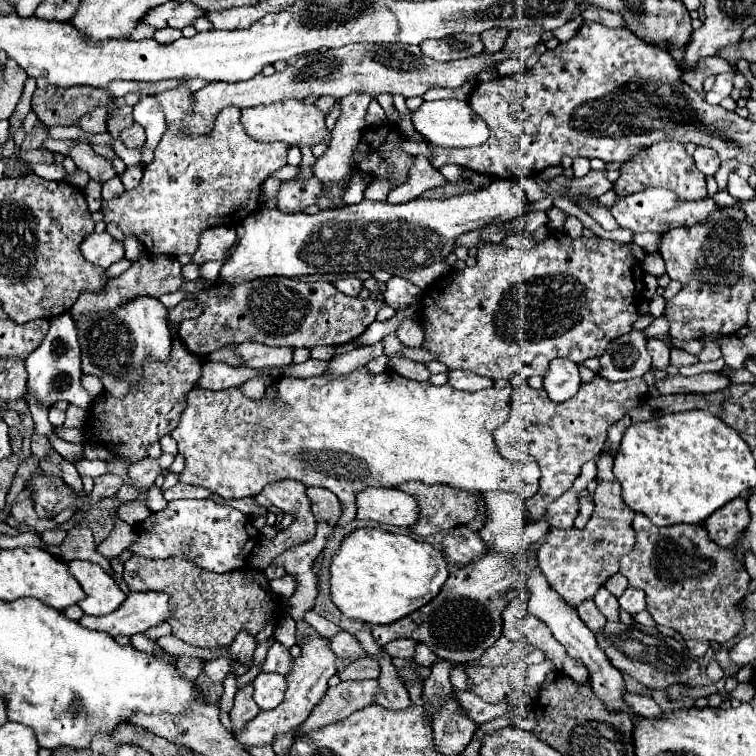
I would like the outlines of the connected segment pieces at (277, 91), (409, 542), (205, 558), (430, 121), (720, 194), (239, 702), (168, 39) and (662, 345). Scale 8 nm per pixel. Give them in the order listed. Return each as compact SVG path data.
M348 44L338 50L324 50L314 52L306 58L298 58L294 64L288 64L286 70L274 72L272 76L256 74L250 80L244 80L240 84L228 84L228 82L210 82L202 90L192 94L192 108L188 110L184 118L184 132L194 136L204 136L212 132L212 126L216 122L216 116L226 106L238 106L252 108L260 104L272 104L288 98L304 100L310 94L324 96L330 94L334 98L342 98L350 92L368 92L372 96L378 96L382 92L388 94L402 94L406 98L410 96L422 96L430 88L458 88L468 78L478 76L484 70L496 70L498 62L492 60L490 52L482 52L470 58L452 60L452 62L436 62L422 54L420 46L408 46L408 44Z
M356 528L332 556L330 598L350 620L392 624L428 604L440 592L446 578L448 564L432 544L382 528Z
M172 500L166 510L150 514L138 526L138 540L130 546L132 554L146 558L184 556L210 572L232 572L244 568L256 544L256 530L250 520L232 506L206 500Z
M436 100L424 102L416 112L412 112L414 128L432 144L442 148L472 148L482 146L488 140L488 126L486 122L472 114L472 108L462 100Z
M727 190L718 191L714 196L713 199L715 200L716 204L719 207L734 207L740 206L740 201L734 199Z
M252 682L250 684L244 684L238 692L236 692L236 698L234 698L234 708L230 712L230 720L232 720L232 726L234 726L234 732L238 732L248 720L256 718L256 714L260 712L258 704L254 702L252 698L252 692L254 686Z
M162 28L162 30L156 30L156 34L154 34L156 42L160 42L160 44L172 44L180 36L182 36L182 30L176 30L176 28Z
M648 340L648 352L652 356L652 366L658 370L666 370L670 366L670 346L662 340Z

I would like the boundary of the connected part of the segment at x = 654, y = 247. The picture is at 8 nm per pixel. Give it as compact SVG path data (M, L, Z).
M634 234L634 240L638 246L642 246L648 254L658 254L658 244L660 244L662 234Z

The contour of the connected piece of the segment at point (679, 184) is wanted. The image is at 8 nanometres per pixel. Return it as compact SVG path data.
M662 140L660 144L652 144L640 150L630 162L624 162L620 168L620 178L612 186L612 192L616 192L618 198L624 198L648 186L664 186L672 190L676 196L680 196L680 200L688 202L706 198L706 176L696 168L692 156L686 154L684 144L676 140Z

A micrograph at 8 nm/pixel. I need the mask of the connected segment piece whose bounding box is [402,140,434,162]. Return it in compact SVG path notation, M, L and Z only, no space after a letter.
M404 140L402 142L402 148L412 154L412 156L424 156L428 158L430 162L434 160L434 152L430 150L430 144L428 142L412 142L412 140Z

